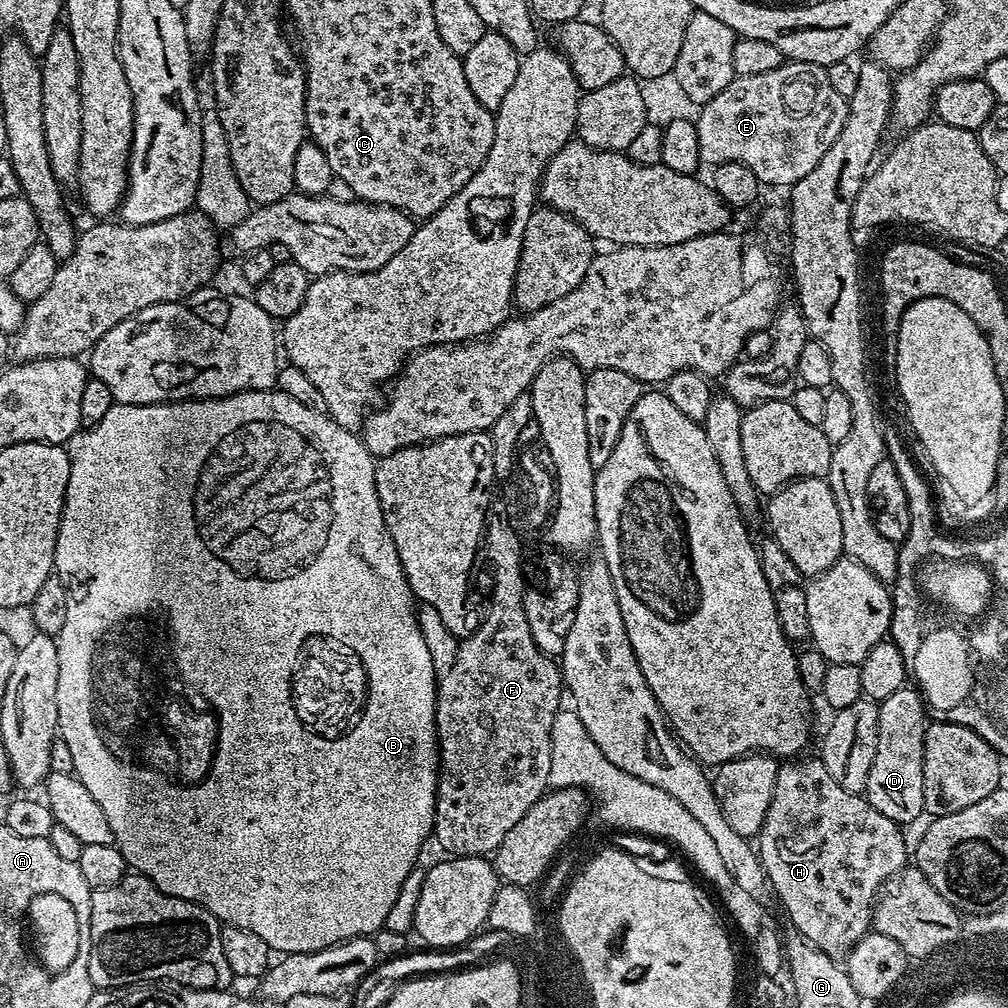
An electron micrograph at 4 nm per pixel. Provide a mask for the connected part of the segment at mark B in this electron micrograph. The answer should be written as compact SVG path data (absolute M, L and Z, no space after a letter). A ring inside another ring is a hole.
M279 390L266 392L239 392L233 396L219 396L217 400L177 400L167 404L118 404L113 402L110 410L106 410L102 422L81 427L80 431L68 439L66 445L70 458L70 478L66 482L66 498L64 499L64 513L58 526L58 542L54 546L54 575L66 586L66 623L62 628L76 628L76 630L61 630L60 634L76 636L76 644L84 658L93 661L93 655L98 649L106 655L112 656L112 672L108 672L108 680L104 684L96 684L96 688L136 688L132 692L132 724L128 724L128 712L120 712L116 716L116 736L120 740L132 740L132 744L120 744L124 748L124 756L128 756L128 764L132 768L124 768L124 764L116 764L108 749L108 741L100 725L97 724L94 711L82 702L80 706L74 706L74 720L68 722L66 730L58 730L59 739L66 742L70 754L74 757L72 772L90 790L90 795L97 800L98 806L106 813L106 822L110 822L112 839L117 848L126 858L129 869L133 873L148 877L154 882L158 890L170 894L174 898L192 900L195 904L201 904L214 914L221 925L233 924L242 930L250 930L250 934L258 934L262 942L268 944L269 949L276 954L290 952L317 952L326 946L334 946L343 940L349 940L355 936L372 936L380 931L387 922L387 914L394 906L398 898L402 884L412 868L417 867L420 856L420 847L424 839L433 835L432 823L436 817L436 783L440 777L440 743L436 741L436 685L438 677L434 670L434 662L430 662L430 650L426 647L426 638L422 638L422 630L416 621L417 601L412 595L412 588L408 584L406 574L400 565L398 550L394 546L394 538L390 538L390 530L386 530L386 522L382 514L382 506L378 502L378 490L374 482L376 473L376 460L364 445L363 439L353 429L338 426L327 412L310 410L302 406L302 402L294 402L286 394ZM168 616L168 624L160 620ZM344 628L344 636L348 636L348 644L356 644L360 652L364 652L364 660L368 660L368 672L372 672L372 704L368 704L368 716L364 716L364 724L352 732L352 736L345 740L336 740L336 744L328 744L328 740L315 740L308 732L296 724L294 712L298 708L288 704L288 668L292 668L292 656L296 656L296 647L300 639L308 636L308 632L340 632ZM192 684L196 688L204 688L208 696L220 708L220 716L224 720L224 736L220 739L220 757L216 759L216 772L212 772L212 780L204 784L204 788L196 788L192 792Z

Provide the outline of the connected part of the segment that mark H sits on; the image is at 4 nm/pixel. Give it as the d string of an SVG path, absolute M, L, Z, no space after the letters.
M788 758L776 769L776 781L774 782L774 798L770 798L770 810L766 810L764 825L760 827L758 837L758 855L760 864L764 867L764 872L768 875L768 883L771 891L776 891L776 896L780 899L780 904L784 907L784 912L788 915L788 920L793 924L795 931L801 936L805 936L815 948L826 953L833 958L847 957L852 948L859 942L867 932L873 927L872 916L873 907L878 900L878 893L891 881L903 872L910 860L910 848L904 845L904 836L901 825L896 824L886 814L878 814L874 806L863 795L842 790L834 778L830 778L830 770L818 758L804 760L805 758Z

